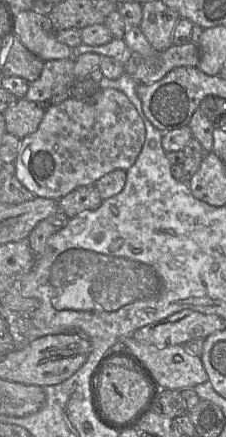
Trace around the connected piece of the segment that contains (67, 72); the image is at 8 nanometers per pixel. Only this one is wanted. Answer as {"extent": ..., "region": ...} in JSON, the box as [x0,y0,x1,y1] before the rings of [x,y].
{"extent":[25,59,74,103],"region":[[[74,59],[44,61],[38,79],[29,82],[25,99],[45,103],[52,96],[65,90],[74,81]]]}

